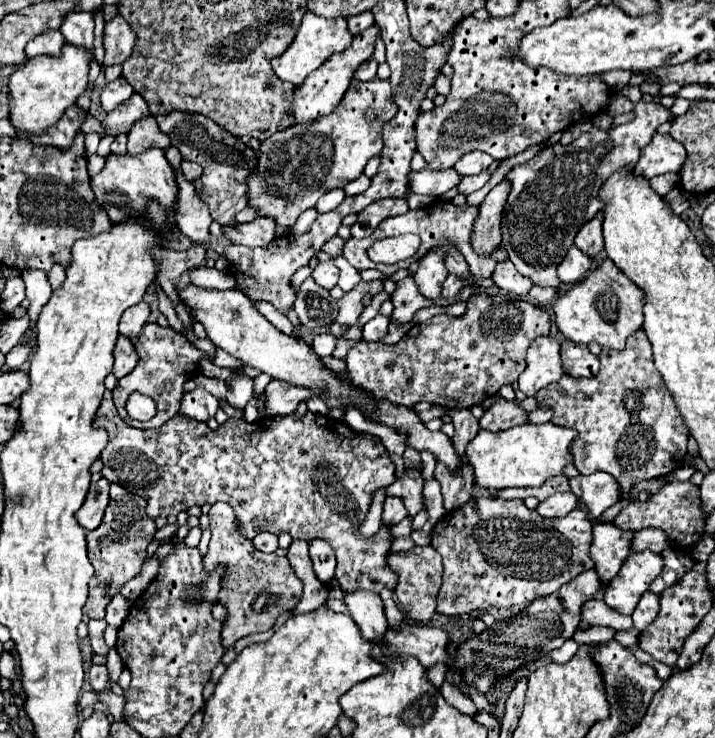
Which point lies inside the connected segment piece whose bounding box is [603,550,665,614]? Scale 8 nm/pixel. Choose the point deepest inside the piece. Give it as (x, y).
(622, 594)

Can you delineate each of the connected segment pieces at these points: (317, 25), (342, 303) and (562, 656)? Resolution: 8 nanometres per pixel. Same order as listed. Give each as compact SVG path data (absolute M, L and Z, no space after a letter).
M307 12L303 16L303 24L295 36L295 40L291 42L291 46L279 56L275 58L275 62L271 62L275 74L281 78L281 80L287 80L291 82L293 86L301 86L303 80L313 72L317 70L331 54L337 54L337 52L343 52L351 46L351 32L347 28L347 18L339 16L339 18L325 18L325 16L317 16L313 12Z
M361 280L353 290L345 292L345 296L339 300L339 314L337 314L337 320L339 324L345 324L347 328L355 326L361 318L361 312L365 310L363 306L363 298L365 294L369 296L375 296L383 292L383 280Z
M569 638L561 648L549 652L549 658L555 660L555 662L559 662L559 664L565 664L567 660L571 660L571 656L577 652L577 648L579 648L579 644L573 638Z

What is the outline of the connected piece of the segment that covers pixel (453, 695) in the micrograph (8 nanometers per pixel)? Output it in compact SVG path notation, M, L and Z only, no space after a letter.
M443 682L443 686L439 688L439 692L441 692L441 696L443 696L451 706L455 706L459 712L465 712L465 714L469 714L469 716L473 716L473 714L477 712L475 704L473 704L463 692L459 692L455 686Z

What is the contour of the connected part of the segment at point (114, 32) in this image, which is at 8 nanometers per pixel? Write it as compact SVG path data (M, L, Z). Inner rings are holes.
M115 16L111 22L105 24L105 36L103 36L103 46L105 46L105 66L113 64L123 64L135 48L135 30L127 20L121 16Z

